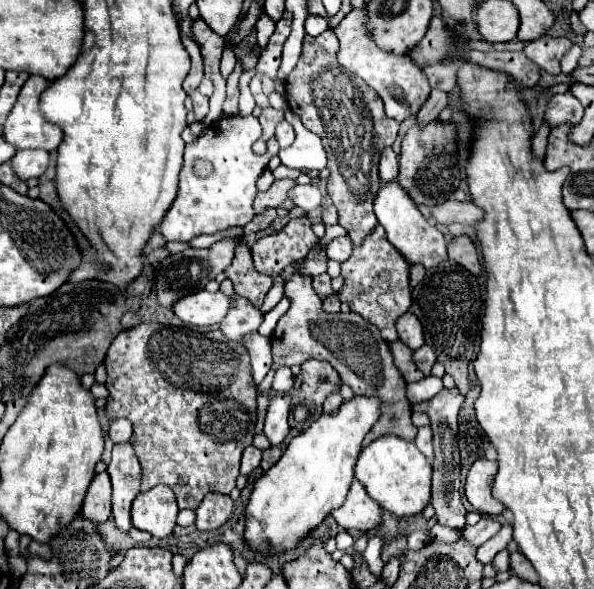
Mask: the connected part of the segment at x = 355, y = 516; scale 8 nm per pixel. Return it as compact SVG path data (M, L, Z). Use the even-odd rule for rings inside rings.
M355 479L350 485L346 501L342 507L334 509L330 515L342 529L358 529L358 531L372 531L382 523L382 509L380 505L370 499L364 485Z

